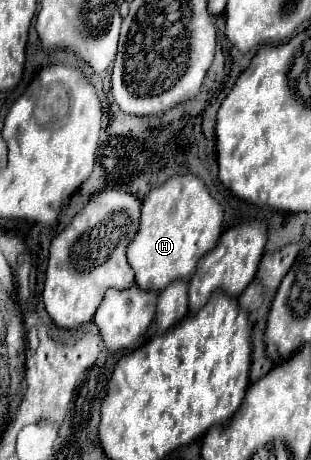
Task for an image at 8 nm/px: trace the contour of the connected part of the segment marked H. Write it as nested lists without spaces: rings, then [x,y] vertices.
[[[187,173],[177,175],[153,189],[143,199],[137,237],[127,247],[127,259],[135,271],[135,283],[143,291],[163,291],[175,279],[189,279],[197,261],[209,253],[223,231],[223,207],[215,201],[205,183]]]

